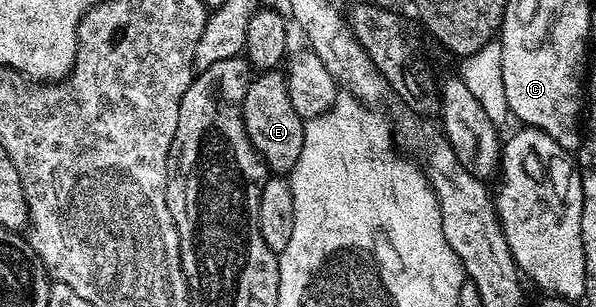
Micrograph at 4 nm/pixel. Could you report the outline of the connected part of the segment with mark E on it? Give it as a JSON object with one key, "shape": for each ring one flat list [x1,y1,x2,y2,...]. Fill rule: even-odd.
{"shape":[[282,70,264,71,252,78,243,102,243,120,249,141,255,147,255,152,263,158,268,172,290,176,291,170,297,165,297,157,301,157,305,120,299,116,297,109,293,109,287,76]]}

